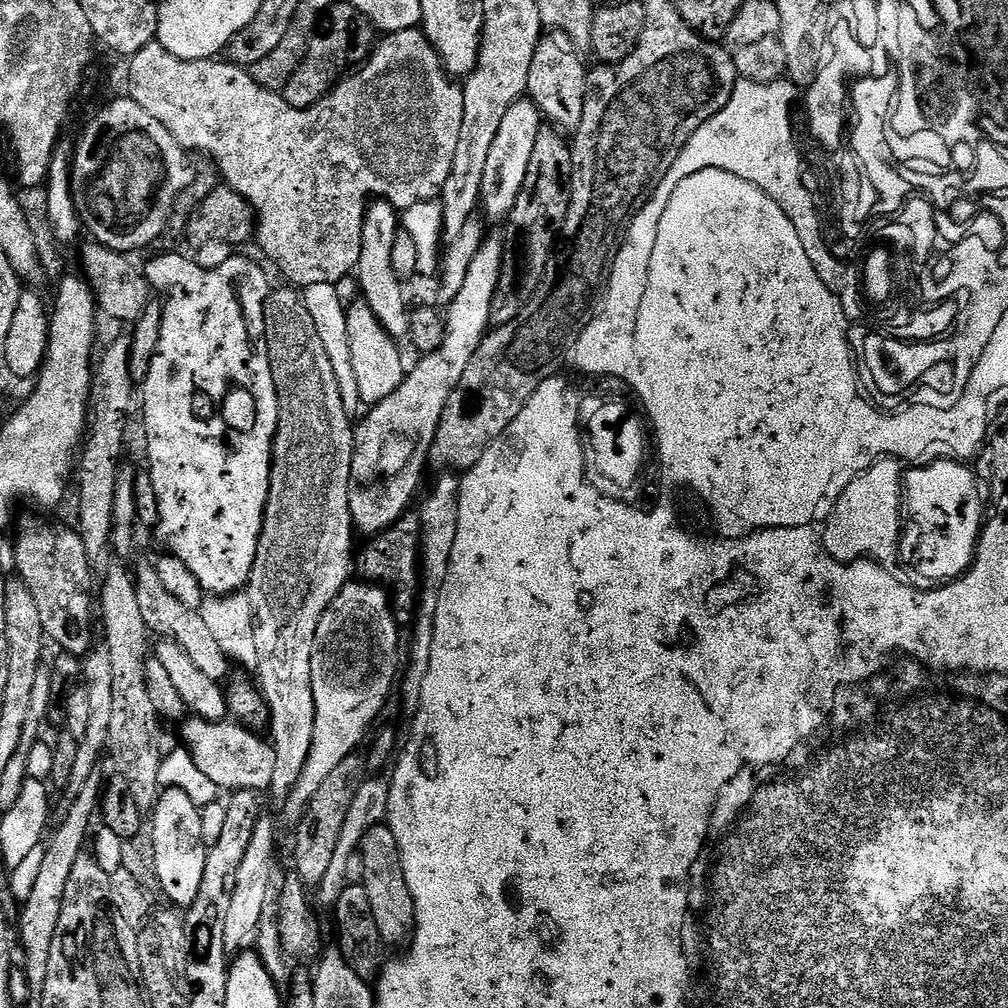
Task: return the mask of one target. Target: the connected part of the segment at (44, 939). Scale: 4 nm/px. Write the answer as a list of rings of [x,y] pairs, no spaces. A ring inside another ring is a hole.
[[[92,775],[86,782],[86,786],[79,788],[76,794],[76,801],[72,804],[72,809],[68,812],[68,817],[65,818],[61,824],[60,829],[47,841],[46,856],[42,861],[40,871],[38,871],[37,881],[34,882],[33,890],[29,893],[27,899],[23,901],[24,917],[20,920],[20,926],[18,922],[18,940],[22,945],[22,954],[24,950],[24,960],[26,965],[26,971],[29,981],[40,982],[47,981],[48,978],[48,964],[54,959],[54,941],[58,936],[58,929],[60,927],[60,921],[62,919],[62,900],[59,900],[59,896],[63,894],[68,888],[68,879],[74,876],[74,869],[77,867],[78,861],[81,859],[82,853],[80,851],[84,848],[84,839],[88,836],[88,827],[92,824],[92,811],[97,811],[98,805],[102,799],[102,780],[100,782],[99,775]]]

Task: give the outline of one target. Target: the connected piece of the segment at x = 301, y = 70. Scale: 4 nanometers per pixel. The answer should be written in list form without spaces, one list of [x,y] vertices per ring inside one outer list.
[[[333,2],[322,17],[322,27],[313,36],[306,50],[306,58],[302,58],[302,66],[298,66],[290,82],[284,85],[282,89],[284,100],[295,108],[312,108],[322,98],[326,98],[341,79],[345,71],[343,68],[347,66],[348,59],[355,54],[356,48],[360,52],[367,53],[373,47],[374,39],[372,40],[367,28],[370,28],[369,21],[352,3]]]

